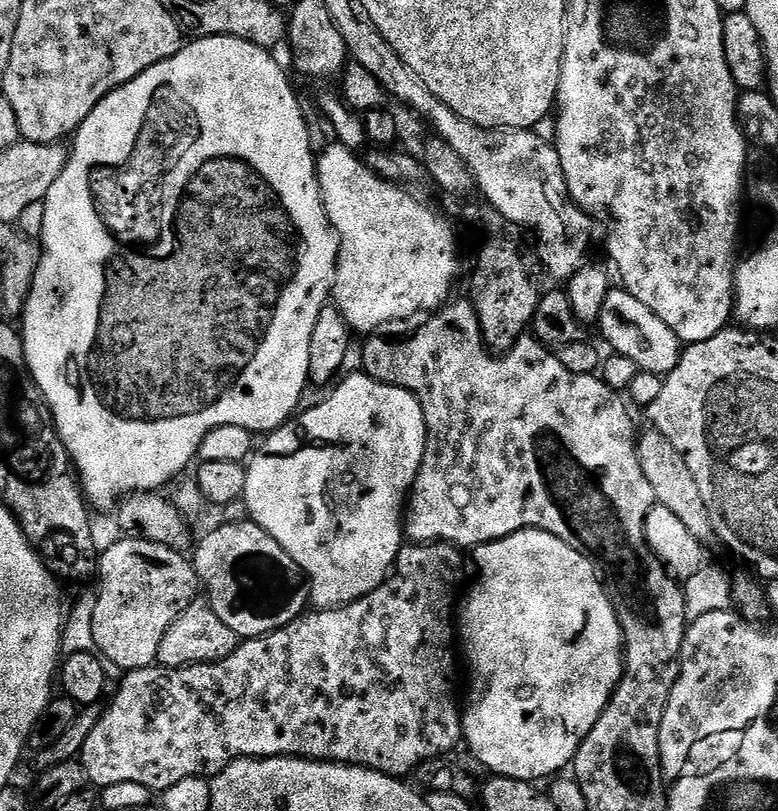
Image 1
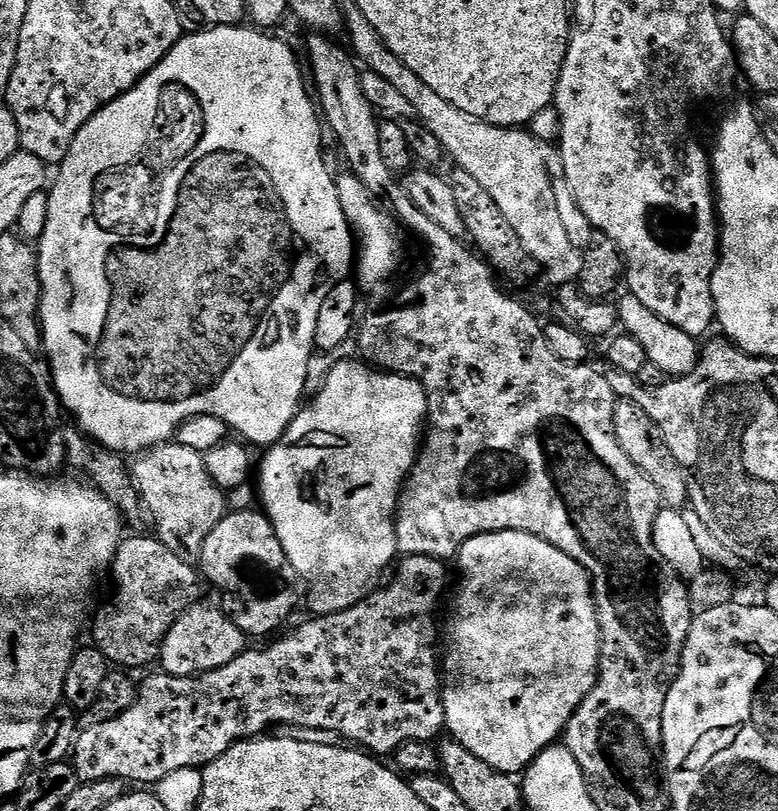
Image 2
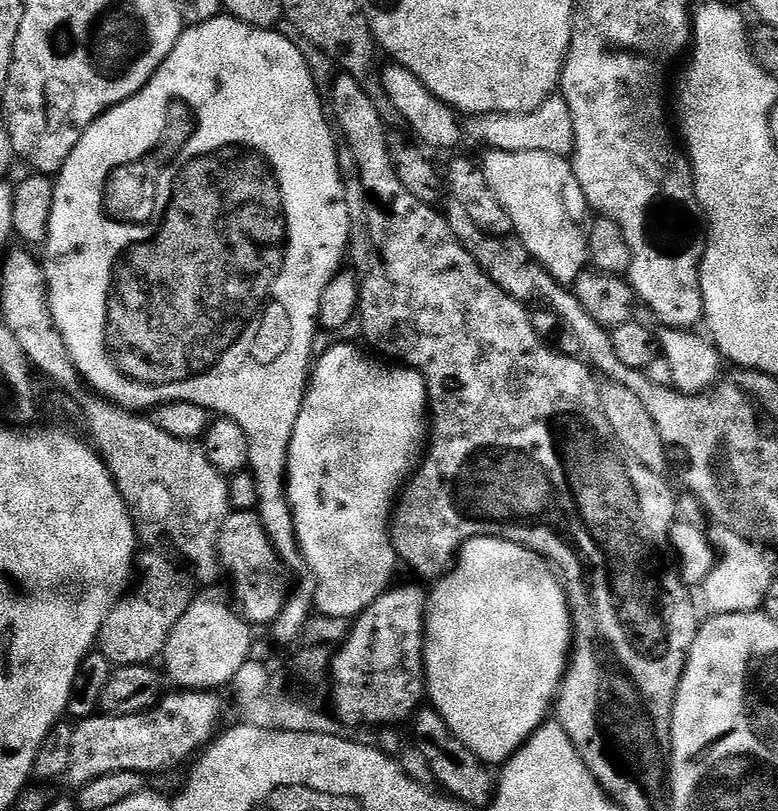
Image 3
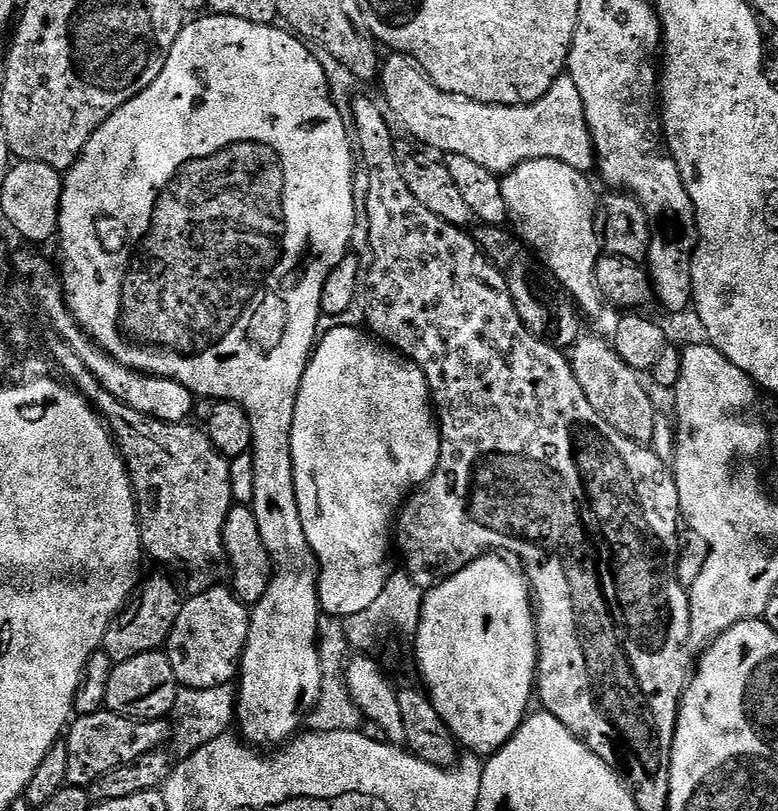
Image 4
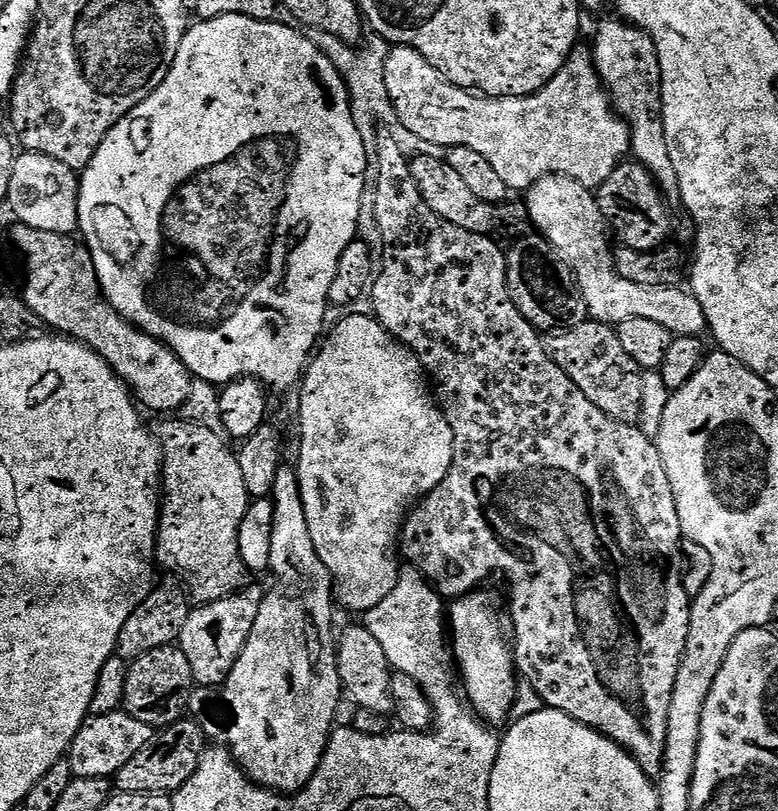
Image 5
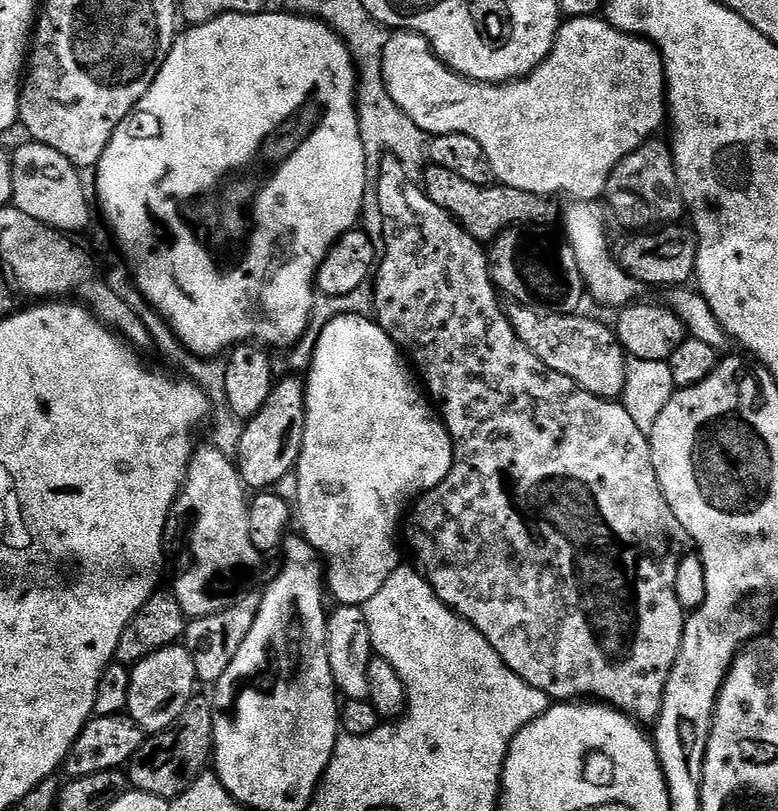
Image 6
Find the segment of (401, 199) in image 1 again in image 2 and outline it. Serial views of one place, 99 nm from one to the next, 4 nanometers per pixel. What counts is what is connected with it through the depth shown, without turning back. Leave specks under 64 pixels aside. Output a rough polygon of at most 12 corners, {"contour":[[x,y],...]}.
{"contour":[[351,174],[336,176],[338,202],[358,252],[361,285],[400,268],[397,221]]}

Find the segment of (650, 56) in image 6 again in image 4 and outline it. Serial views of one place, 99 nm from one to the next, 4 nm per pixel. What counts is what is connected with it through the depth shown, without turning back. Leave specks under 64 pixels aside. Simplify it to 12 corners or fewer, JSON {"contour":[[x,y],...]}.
{"contour":[[414,58],[383,61],[394,120],[425,149],[497,174],[542,158],[585,174],[582,94],[558,77],[511,108],[444,92]]}

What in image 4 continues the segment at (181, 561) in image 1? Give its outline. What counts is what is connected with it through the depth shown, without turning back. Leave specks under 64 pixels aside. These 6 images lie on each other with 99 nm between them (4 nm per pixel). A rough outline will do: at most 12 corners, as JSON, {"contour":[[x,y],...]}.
{"contour":[[148,577],[112,621],[102,651],[116,664],[163,649],[185,597]]}

